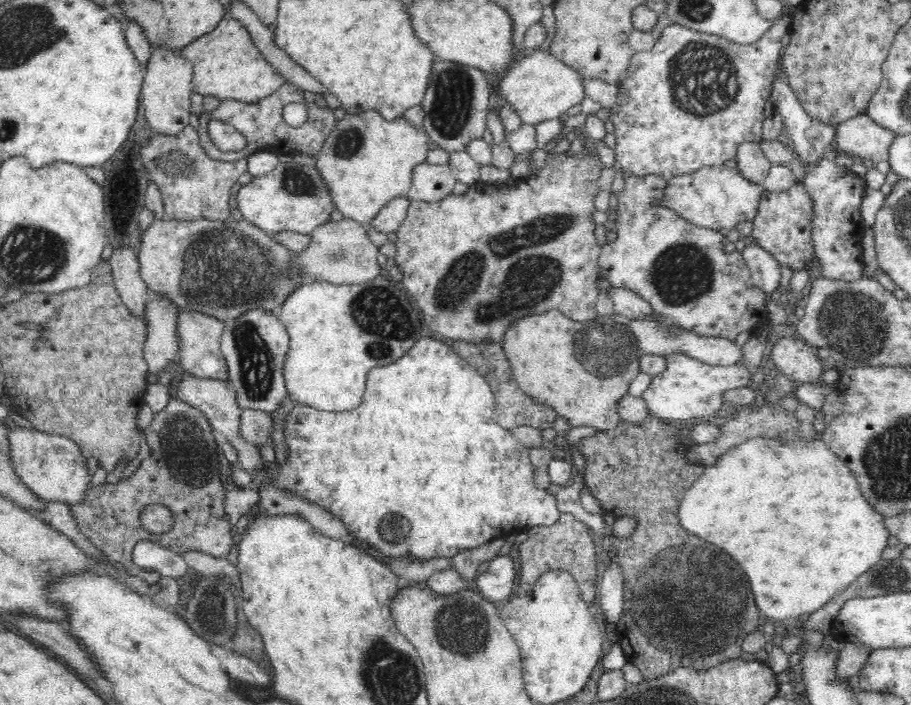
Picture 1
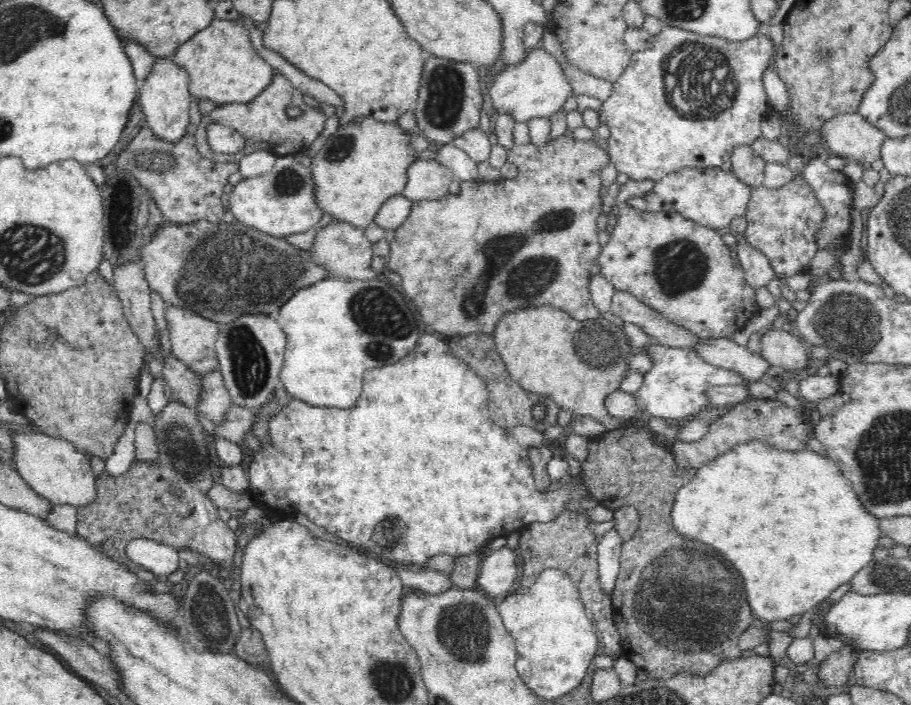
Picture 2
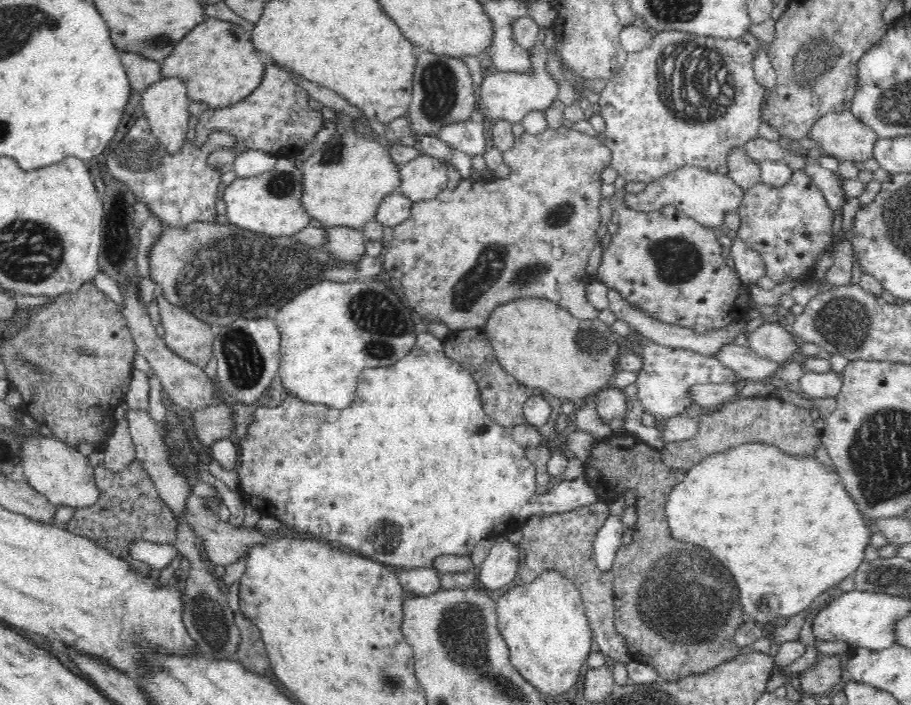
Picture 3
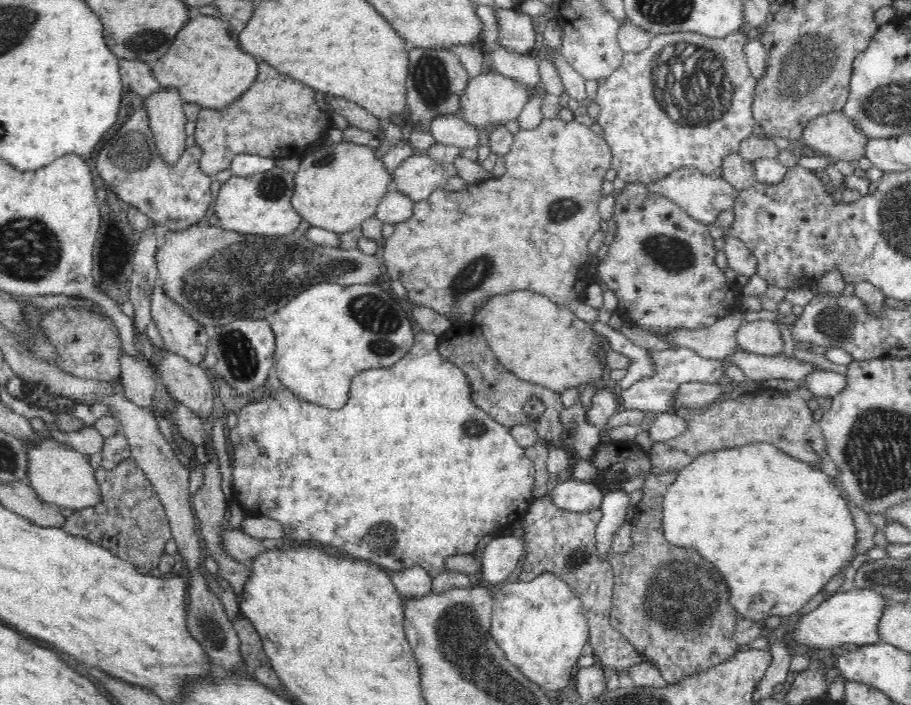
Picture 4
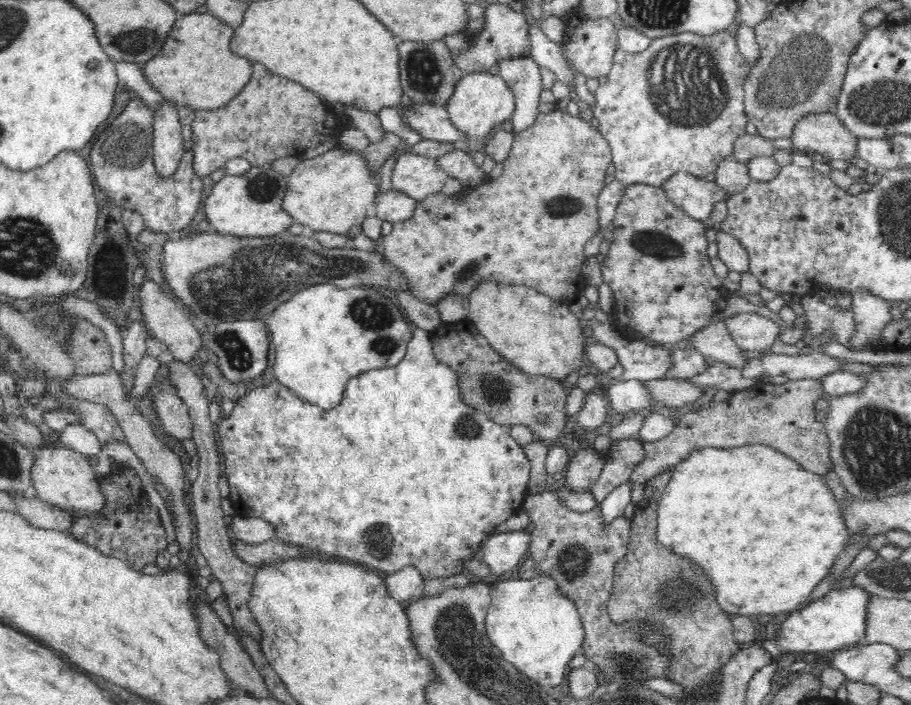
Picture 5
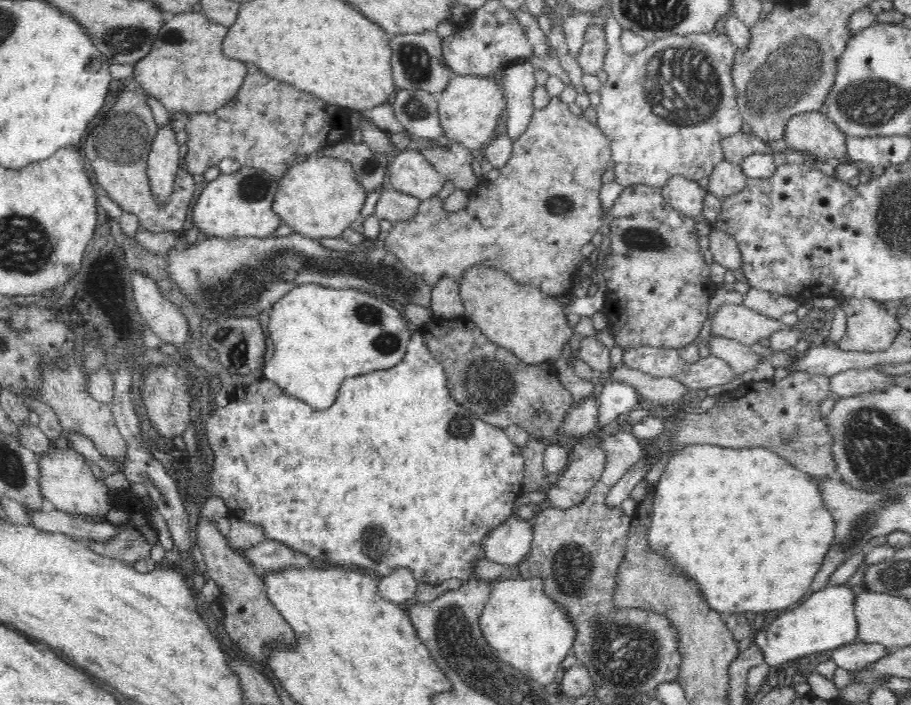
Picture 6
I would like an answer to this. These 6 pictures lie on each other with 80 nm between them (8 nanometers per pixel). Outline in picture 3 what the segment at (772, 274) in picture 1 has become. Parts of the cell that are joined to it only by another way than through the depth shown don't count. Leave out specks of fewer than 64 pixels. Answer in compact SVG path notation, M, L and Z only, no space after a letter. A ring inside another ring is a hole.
M736 238L731 240L731 253L738 276L745 285L755 285L764 274L762 257L752 250L744 241Z

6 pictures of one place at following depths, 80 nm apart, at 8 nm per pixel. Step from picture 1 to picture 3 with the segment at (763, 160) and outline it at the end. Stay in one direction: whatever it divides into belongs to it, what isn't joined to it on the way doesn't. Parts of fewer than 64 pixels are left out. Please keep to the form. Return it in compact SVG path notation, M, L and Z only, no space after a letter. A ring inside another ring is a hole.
M744 147L731 150L731 153L727 156L727 165L727 174L743 190L749 189L754 184L761 182L760 165L758 165L757 161L746 155Z

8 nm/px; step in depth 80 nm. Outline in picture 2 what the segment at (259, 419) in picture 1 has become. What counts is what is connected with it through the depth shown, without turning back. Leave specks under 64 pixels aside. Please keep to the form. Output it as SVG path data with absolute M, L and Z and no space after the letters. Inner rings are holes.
M234 404L224 414L224 422L215 425L215 434L235 443L245 444L246 434L252 434L252 424L256 420L255 411Z

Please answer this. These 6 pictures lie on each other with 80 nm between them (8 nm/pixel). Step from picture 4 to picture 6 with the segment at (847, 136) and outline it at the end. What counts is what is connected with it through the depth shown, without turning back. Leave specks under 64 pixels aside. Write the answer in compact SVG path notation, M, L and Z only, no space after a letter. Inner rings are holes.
M817 110L791 115L783 128L789 150L808 151L823 158L846 160L844 140L847 135Z

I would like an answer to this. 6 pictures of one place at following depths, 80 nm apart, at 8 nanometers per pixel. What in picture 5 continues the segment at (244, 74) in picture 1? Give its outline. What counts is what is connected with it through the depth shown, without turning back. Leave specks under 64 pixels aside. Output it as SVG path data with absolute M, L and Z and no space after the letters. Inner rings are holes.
M210 12L181 14L158 54L142 64L142 73L146 73L146 80L162 94L163 102L186 106L196 112L223 107L240 94L252 76L252 61L230 52L234 30Z

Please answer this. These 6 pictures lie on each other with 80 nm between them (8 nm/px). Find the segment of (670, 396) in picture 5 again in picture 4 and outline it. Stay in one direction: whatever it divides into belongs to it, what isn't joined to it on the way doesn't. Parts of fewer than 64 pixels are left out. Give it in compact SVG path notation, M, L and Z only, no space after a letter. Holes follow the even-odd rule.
M688 382L678 386L675 395L675 407L701 410L723 399L723 386L718 383Z

